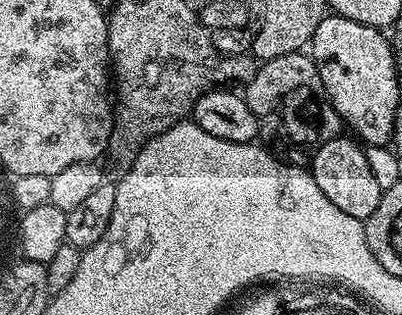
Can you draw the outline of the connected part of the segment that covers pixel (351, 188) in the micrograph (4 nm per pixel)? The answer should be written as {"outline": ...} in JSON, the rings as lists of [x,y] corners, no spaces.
{"outline":[[[340,135],[329,139],[329,143],[318,146],[312,152],[315,154],[309,162],[313,179],[317,179],[317,187],[321,187],[321,192],[329,198],[329,203],[341,207],[345,215],[353,215],[353,219],[362,222],[366,222],[367,217],[373,215],[373,211],[377,211],[377,203],[381,203],[384,191],[384,186],[379,185],[379,177],[375,174],[366,151],[368,152],[358,140]]]}

